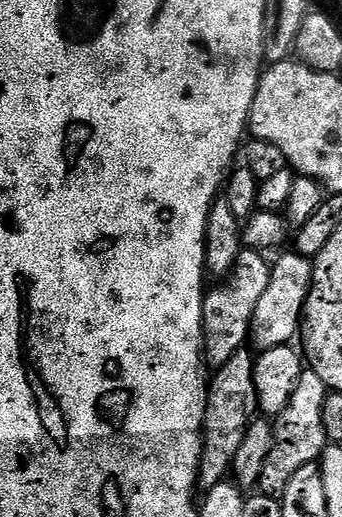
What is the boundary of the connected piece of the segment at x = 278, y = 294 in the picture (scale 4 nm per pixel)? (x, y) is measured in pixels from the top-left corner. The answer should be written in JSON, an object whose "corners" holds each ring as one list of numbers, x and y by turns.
{"corners":[[294,251,282,253,278,254,279,258,274,258,269,275,269,287,265,287,257,303,257,311,253,311,249,341,259,351,292,344,301,333,303,304,307,302,311,290,315,267,312,258,303,257]]}

